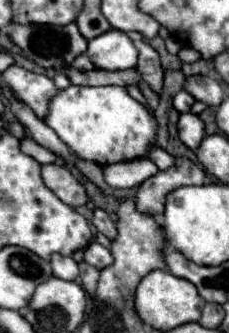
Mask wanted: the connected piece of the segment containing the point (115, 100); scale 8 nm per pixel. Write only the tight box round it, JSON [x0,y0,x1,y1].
[45,85,157,167]

